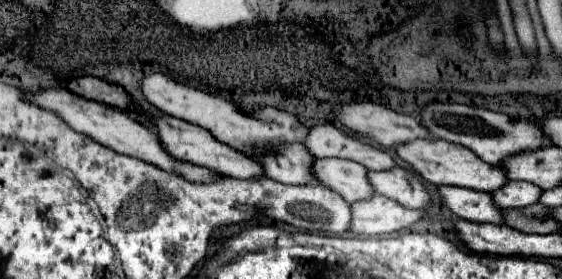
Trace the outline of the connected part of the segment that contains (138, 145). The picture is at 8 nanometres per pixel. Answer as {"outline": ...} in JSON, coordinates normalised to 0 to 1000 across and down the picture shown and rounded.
{"outline":[[[82,319],[75,333],[64,333],[64,341],[53,341],[46,333],[46,355],[53,355],[57,369],[68,369],[71,384],[89,384],[89,398],[96,398],[100,412],[110,412],[110,427],[139,477],[153,477],[160,484],[164,498],[171,498],[174,513],[210,541],[210,548],[221,548],[221,556],[231,556],[231,563],[246,563],[260,584],[270,584],[299,620],[310,620],[310,627],[324,627],[324,642],[335,642],[342,656],[377,656],[384,642],[395,642],[395,627],[388,613],[377,613],[370,599],[356,599],[356,591],[345,591],[345,584],[335,584],[335,577],[320,577],[320,570],[310,570],[292,527],[288,527],[288,505],[281,491],[278,470],[249,448],[246,434],[231,427],[221,398],[214,391],[203,391],[203,384],[192,384],[185,369],[171,369],[171,362],[160,362],[160,355],[149,355],[149,348],[139,348],[117,319]]]}

